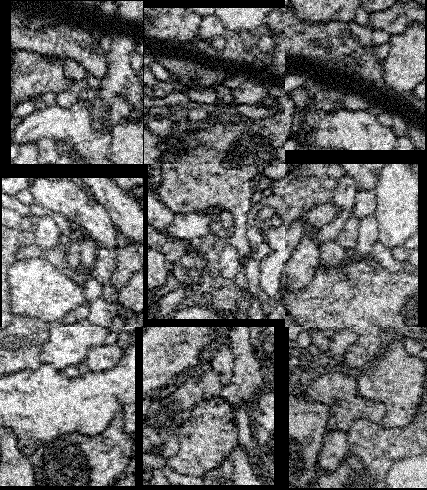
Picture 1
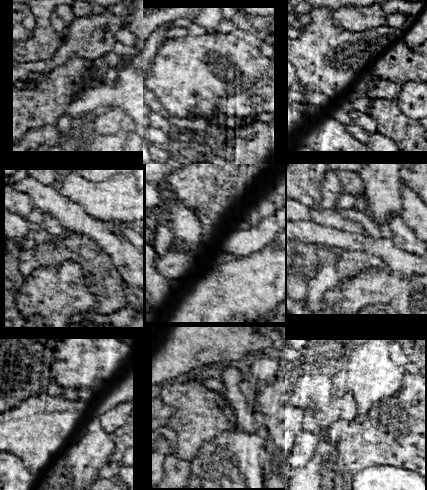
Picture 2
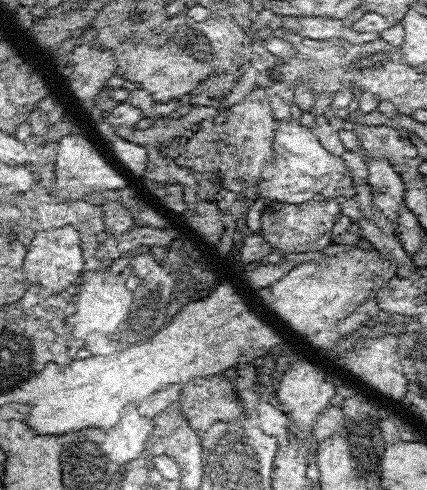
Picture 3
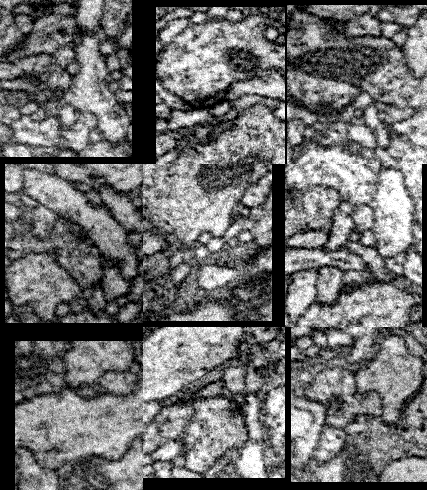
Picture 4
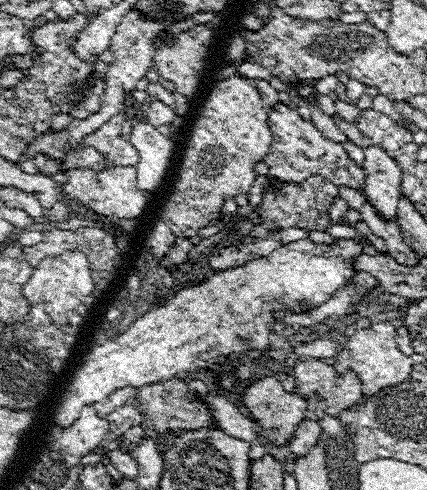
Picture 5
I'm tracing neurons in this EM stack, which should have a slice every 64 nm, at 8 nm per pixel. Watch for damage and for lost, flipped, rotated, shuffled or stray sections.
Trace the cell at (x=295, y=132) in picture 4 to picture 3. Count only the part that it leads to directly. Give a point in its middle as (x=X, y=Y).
(x=281, y=111)

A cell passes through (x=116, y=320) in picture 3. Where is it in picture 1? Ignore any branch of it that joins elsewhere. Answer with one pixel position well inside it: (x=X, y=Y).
(x=78, y=329)

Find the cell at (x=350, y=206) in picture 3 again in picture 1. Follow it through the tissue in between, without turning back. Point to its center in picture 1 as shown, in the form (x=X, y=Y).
(x=365, y=202)

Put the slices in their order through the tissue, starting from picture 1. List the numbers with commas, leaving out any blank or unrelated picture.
1, 4, 2, 5, 3

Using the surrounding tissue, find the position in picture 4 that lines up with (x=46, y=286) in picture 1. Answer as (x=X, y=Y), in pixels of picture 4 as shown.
(x=43, y=285)

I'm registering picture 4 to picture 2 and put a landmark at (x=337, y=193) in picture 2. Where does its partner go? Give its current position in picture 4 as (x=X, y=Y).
(x=351, y=223)

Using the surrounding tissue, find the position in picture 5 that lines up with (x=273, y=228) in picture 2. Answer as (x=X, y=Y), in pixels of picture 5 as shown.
(x=273, y=242)

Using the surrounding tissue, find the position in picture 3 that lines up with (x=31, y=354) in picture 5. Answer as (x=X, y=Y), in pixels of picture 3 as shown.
(x=19, y=337)

